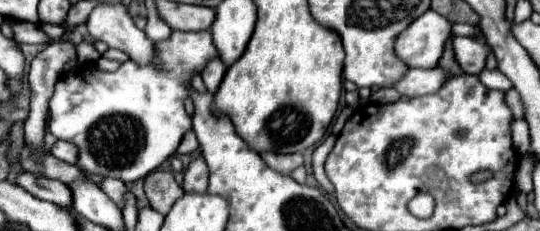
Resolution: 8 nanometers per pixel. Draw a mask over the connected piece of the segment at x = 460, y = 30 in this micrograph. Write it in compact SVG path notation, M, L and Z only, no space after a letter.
M453 24L452 26L453 36L473 36L479 31L481 31L479 25Z

